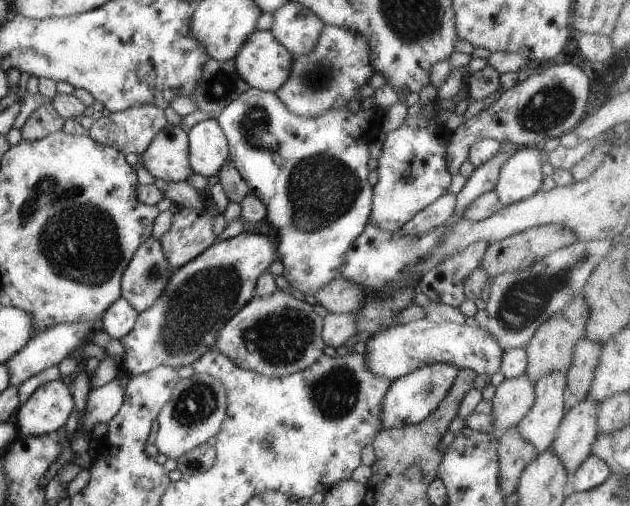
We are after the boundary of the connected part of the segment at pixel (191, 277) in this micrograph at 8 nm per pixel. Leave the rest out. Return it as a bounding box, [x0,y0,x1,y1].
[119,232,278,378]

